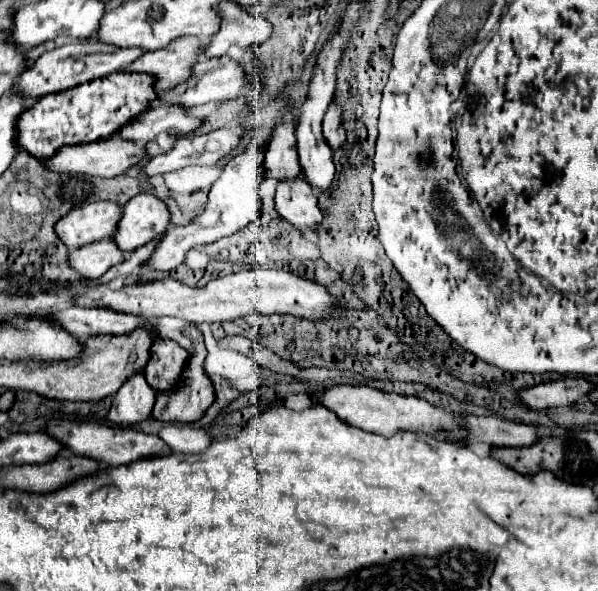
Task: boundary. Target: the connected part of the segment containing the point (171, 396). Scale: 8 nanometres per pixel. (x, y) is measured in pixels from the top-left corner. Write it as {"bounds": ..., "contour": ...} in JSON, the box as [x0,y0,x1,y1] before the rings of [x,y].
{"bounds":[151,325,215,423],"contour":[[[185,325],[183,327],[183,335],[193,341],[195,353],[191,355],[189,365],[185,369],[185,383],[181,383],[175,393],[159,393],[157,395],[157,403],[155,403],[153,413],[151,413],[151,417],[155,421],[165,421],[165,423],[195,423],[195,421],[199,421],[205,415],[205,411],[215,401],[213,383],[211,383],[211,379],[205,373],[205,355],[207,355],[207,351],[205,351],[205,345],[203,345],[203,335],[193,325]]]}

